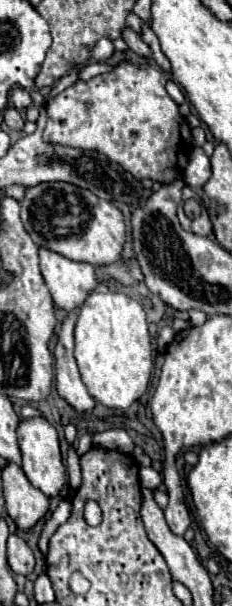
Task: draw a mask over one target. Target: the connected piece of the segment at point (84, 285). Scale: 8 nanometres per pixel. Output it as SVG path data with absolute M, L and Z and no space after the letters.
M45 248L39 250L39 258L41 274L51 290L53 302L67 312L77 312L85 298L99 286L97 272L87 262L69 260Z

